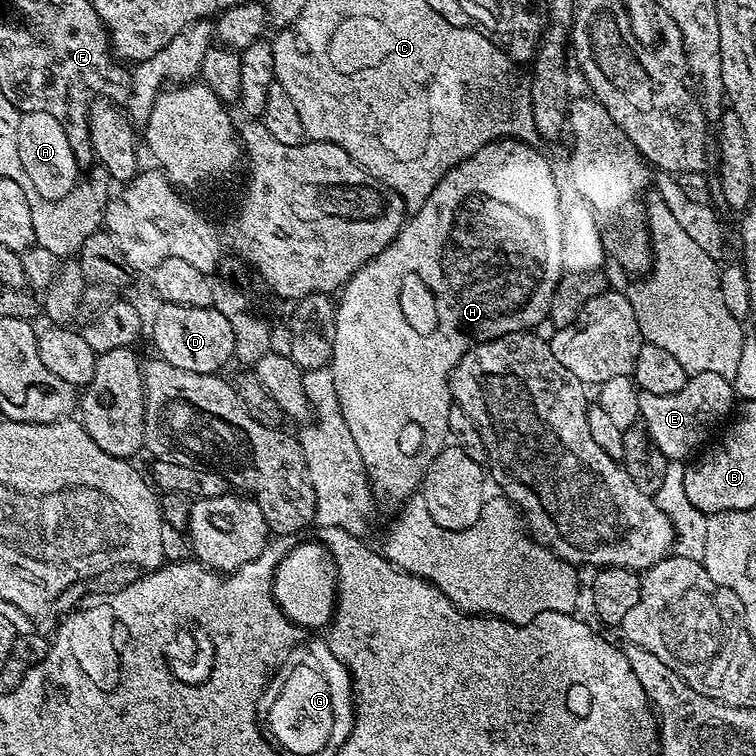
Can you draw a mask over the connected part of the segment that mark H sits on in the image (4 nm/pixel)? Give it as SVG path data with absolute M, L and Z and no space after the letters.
M505 138L503 140L491 140L486 146L482 146L474 153L473 156L467 156L461 164L456 164L452 169L446 173L443 178L436 183L436 188L433 189L431 194L425 198L423 204L419 208L415 209L405 219L404 225L400 228L398 233L393 240L391 240L387 246L376 255L373 260L367 260L361 268L359 268L353 275L348 279L347 284L343 285L342 291L338 296L338 303L336 304L336 329L334 330L334 338L332 339L332 358L330 361L330 371L334 378L334 386L338 390L338 402L342 406L342 418L346 418L346 426L350 426L350 434L354 438L354 443L358 445L358 454L362 456L362 462L364 463L364 469L368 471L368 483L372 486L372 495L377 501L389 500L390 503L399 505L401 502L407 501L409 497L413 495L423 485L424 476L428 472L428 468L434 462L434 458L438 453L443 450L446 446L446 440L444 436L449 435L448 430L448 415L450 410L454 406L452 399L452 391L448 389L448 377L452 375L454 366L462 358L462 354L467 352L473 344L482 340L493 340L499 336L505 336L511 332L523 332L525 330L535 329L535 324L545 323L548 307L550 306L550 298L554 294L556 289L556 283L560 281L560 277L564 275L565 270L562 266L562 234L560 233L560 221L562 219L562 203L560 204L560 188L556 185L556 176L552 173L552 164L539 152L536 148L531 148L531 143L523 140L513 140L511 138Z

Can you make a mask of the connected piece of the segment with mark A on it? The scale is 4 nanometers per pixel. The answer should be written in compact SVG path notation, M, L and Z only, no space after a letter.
M26 112L21 115L18 122L18 158L22 158L22 170L26 170L31 191L44 199L60 200L78 184L78 165L74 150L70 150L70 138L66 138L66 130L62 130L58 118L50 114Z

